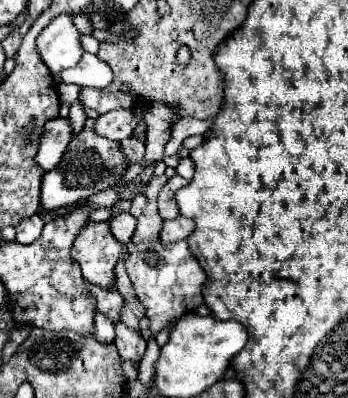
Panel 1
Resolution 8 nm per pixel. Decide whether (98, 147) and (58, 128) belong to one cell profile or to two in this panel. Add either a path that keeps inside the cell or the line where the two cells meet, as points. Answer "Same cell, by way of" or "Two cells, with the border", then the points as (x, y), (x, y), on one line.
Two cells, with the border (45, 172), (51, 172), (56, 169), (72, 139)

